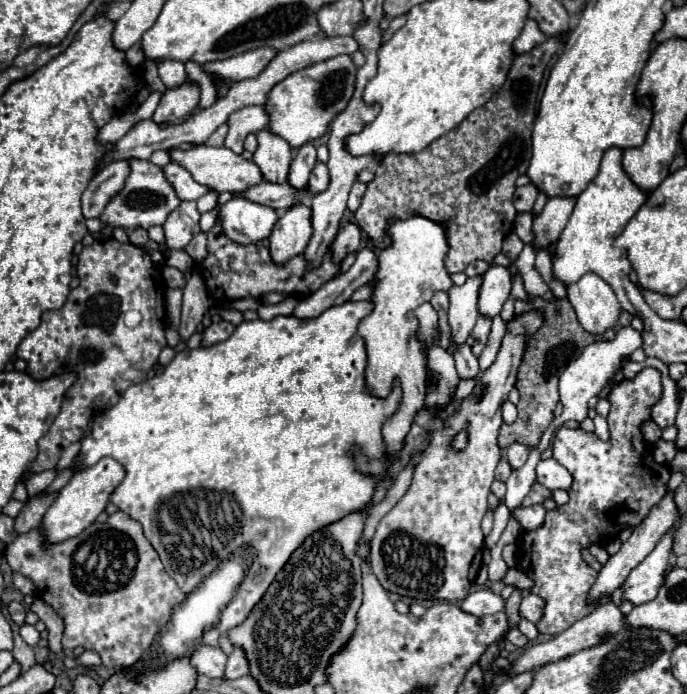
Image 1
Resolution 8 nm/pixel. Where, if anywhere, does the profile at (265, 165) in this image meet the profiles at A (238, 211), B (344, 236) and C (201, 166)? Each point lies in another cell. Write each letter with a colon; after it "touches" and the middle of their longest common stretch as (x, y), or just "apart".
A: apart
B: apart
C: touches (259, 169)

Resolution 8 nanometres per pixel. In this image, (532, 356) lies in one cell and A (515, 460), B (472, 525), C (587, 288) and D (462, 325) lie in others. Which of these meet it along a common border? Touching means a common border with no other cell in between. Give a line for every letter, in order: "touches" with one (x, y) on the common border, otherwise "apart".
A: touches (518, 442)
B: touches (529, 338)
C: touches (581, 324)
D: apart

